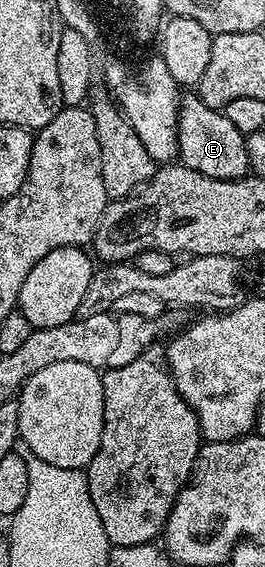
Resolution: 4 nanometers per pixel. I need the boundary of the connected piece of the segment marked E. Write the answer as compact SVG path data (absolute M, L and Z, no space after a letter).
M181 95L180 106L176 109L176 150L179 163L185 168L219 180L238 180L249 175L244 138L245 133L240 132L238 126L234 126L234 122L224 116L223 111L206 106L206 102L202 102L199 95Z

